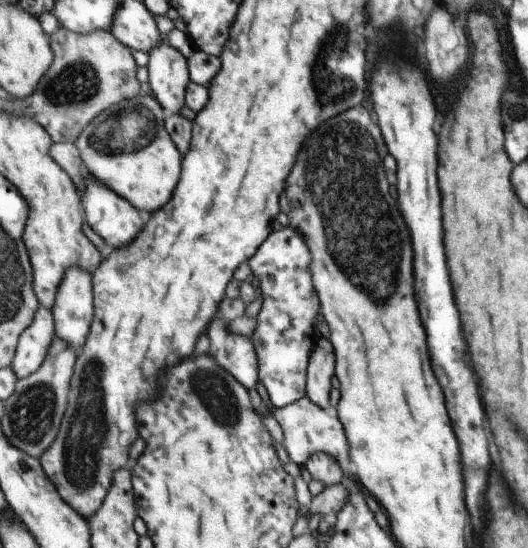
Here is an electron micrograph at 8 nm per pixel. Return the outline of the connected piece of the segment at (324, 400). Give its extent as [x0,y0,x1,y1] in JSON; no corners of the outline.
[307,338,338,415]

